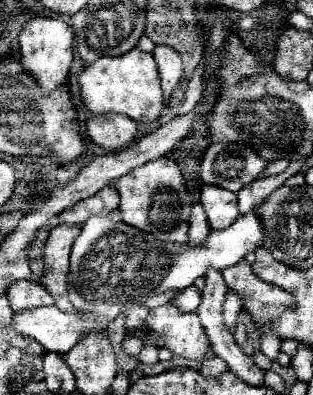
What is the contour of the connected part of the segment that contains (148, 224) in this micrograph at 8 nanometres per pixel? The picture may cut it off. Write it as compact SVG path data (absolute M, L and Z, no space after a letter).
M172 157L148 161L148 165L134 169L132 173L116 179L112 185L120 193L118 209L120 209L120 217L124 223L138 227L142 231L154 233L158 239L188 241L188 229L182 229L182 227L188 225L194 197L184 187L178 163Z

